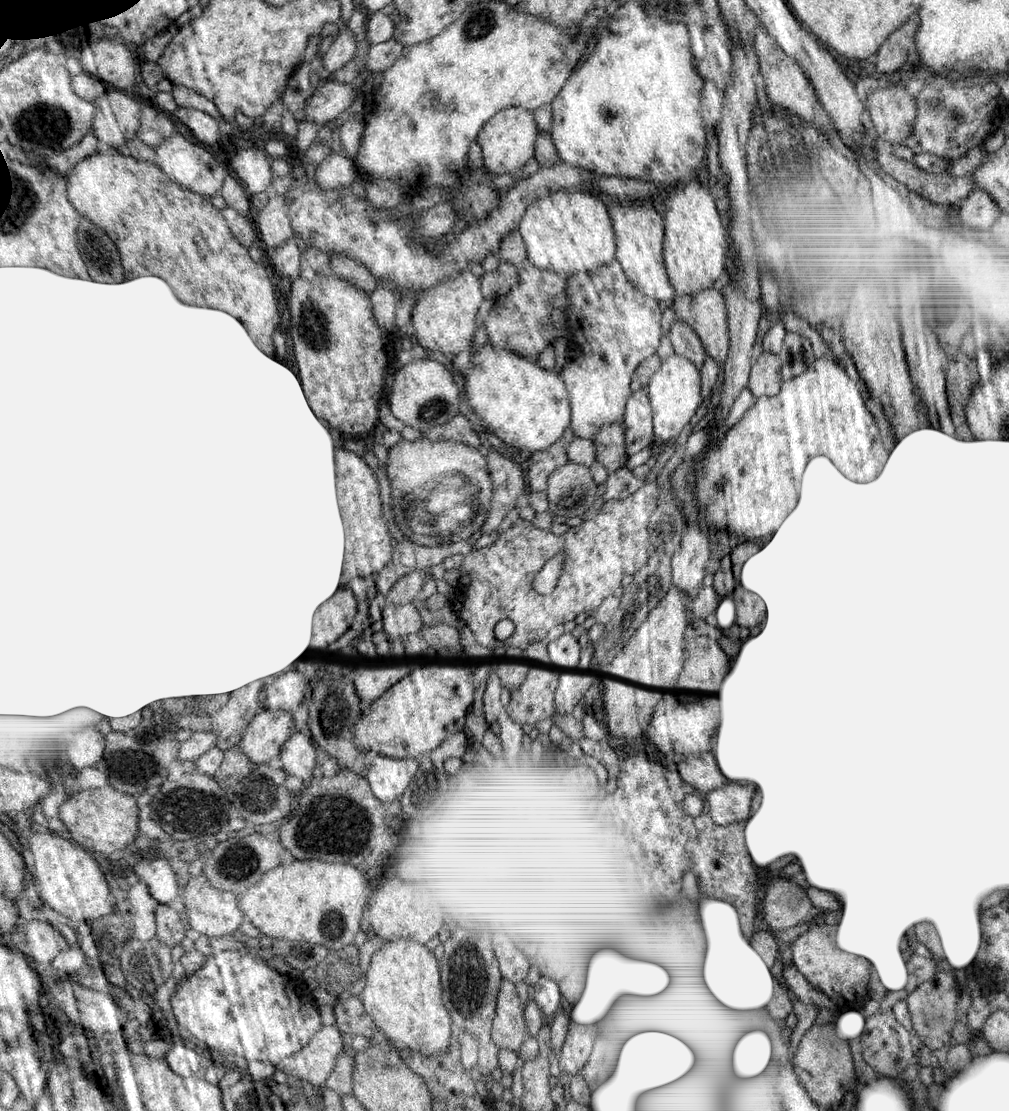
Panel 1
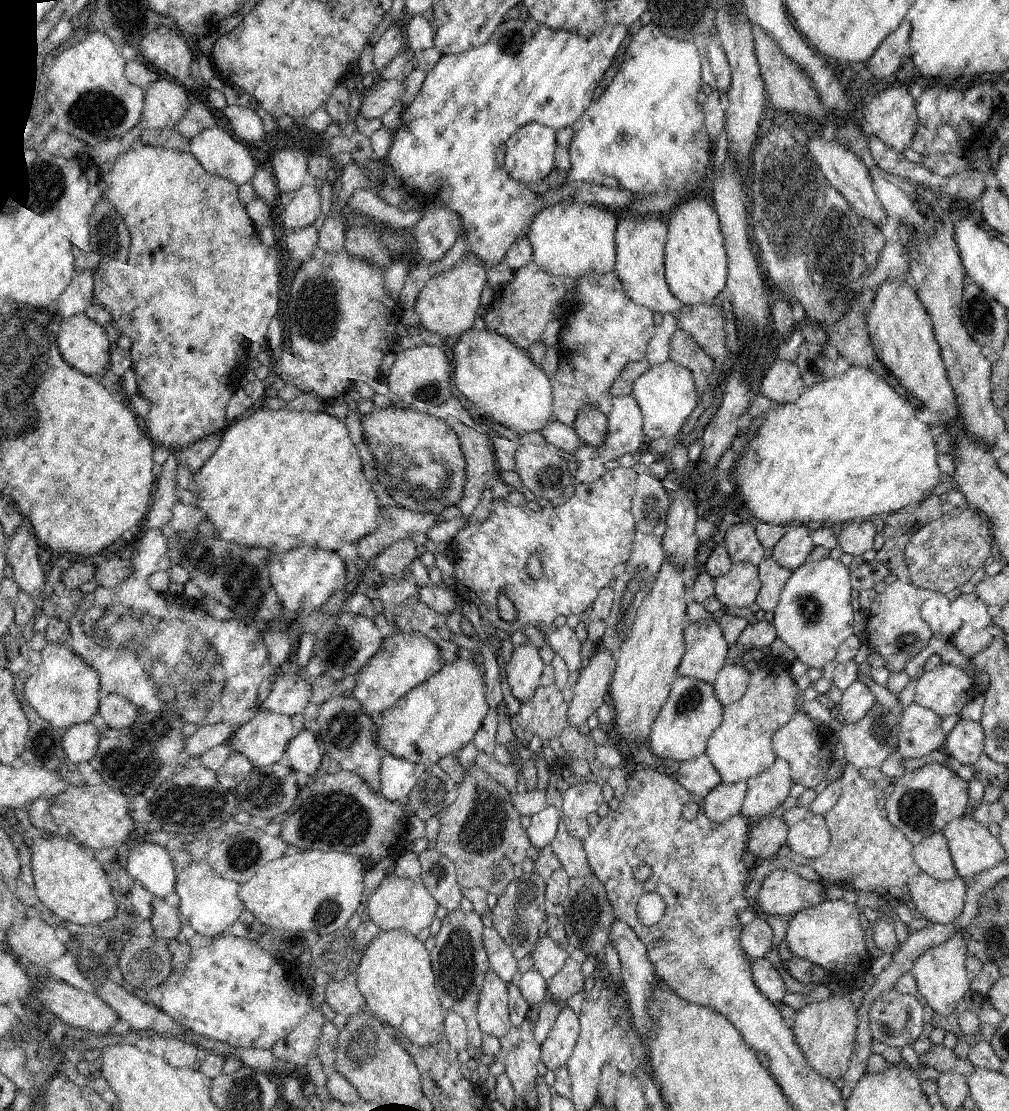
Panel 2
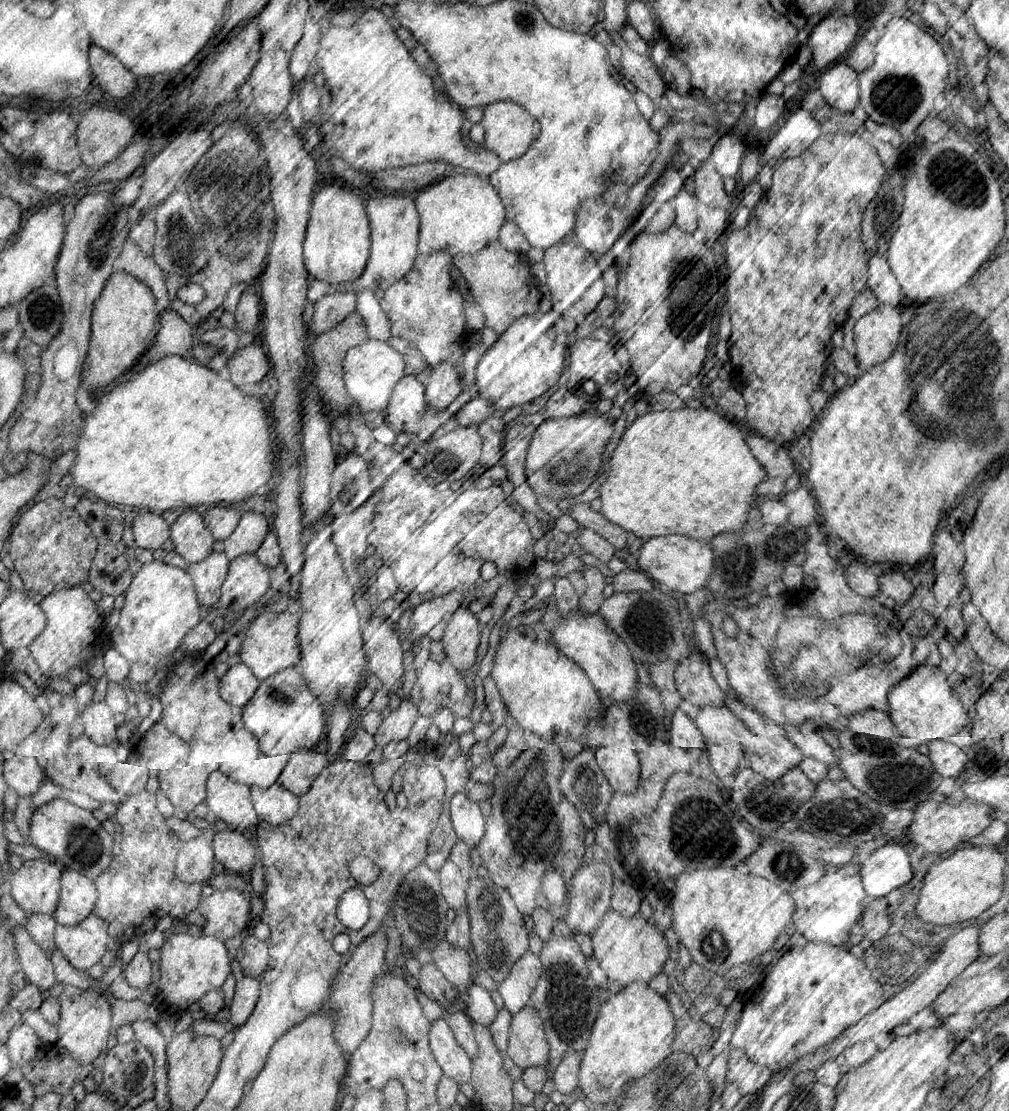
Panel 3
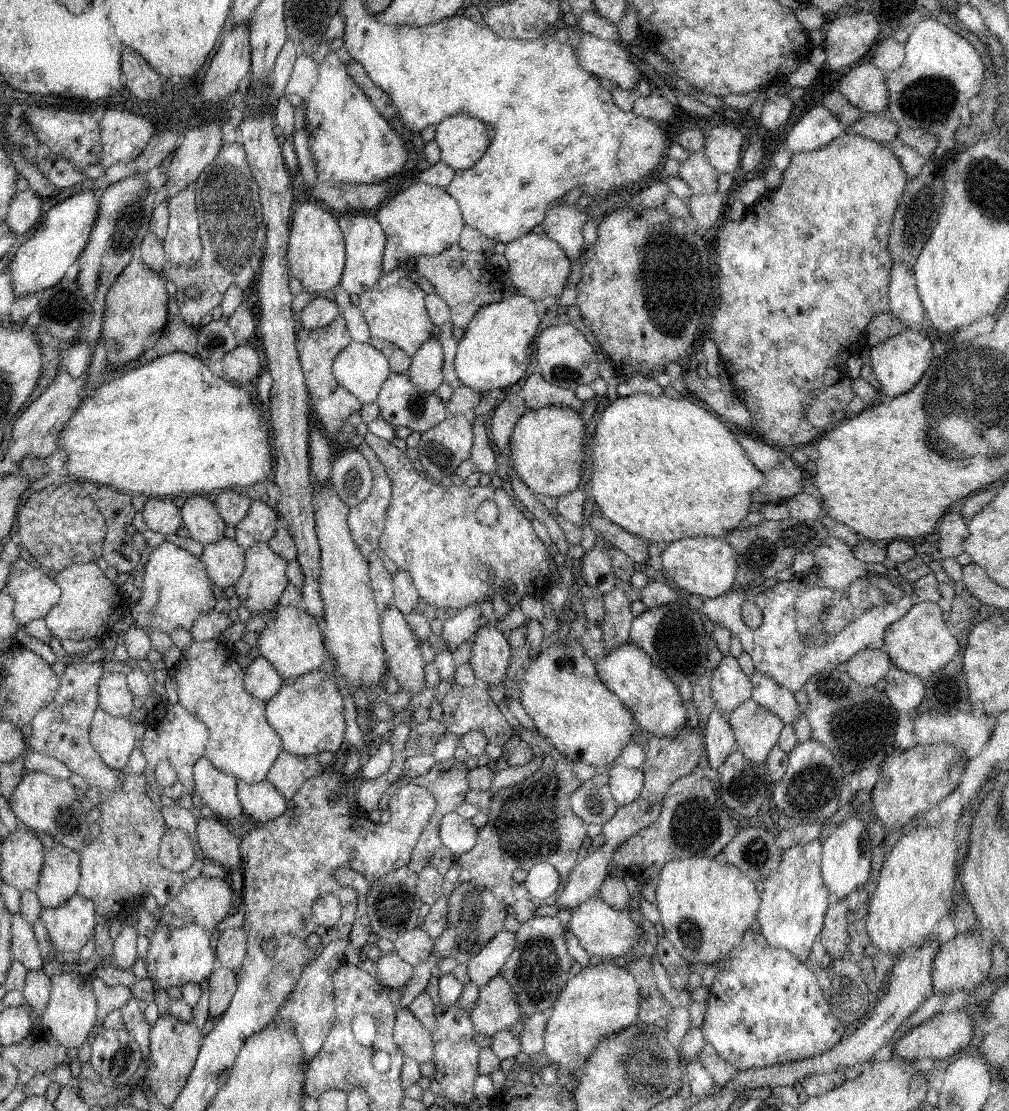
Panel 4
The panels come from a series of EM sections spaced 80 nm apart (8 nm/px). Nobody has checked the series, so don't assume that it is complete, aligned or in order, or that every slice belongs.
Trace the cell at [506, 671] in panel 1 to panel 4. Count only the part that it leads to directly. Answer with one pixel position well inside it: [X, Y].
[490, 654]

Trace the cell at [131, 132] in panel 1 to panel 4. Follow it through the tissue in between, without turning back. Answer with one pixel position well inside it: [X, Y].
[865, 87]

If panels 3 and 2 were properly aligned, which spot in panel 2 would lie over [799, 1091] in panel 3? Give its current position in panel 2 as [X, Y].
[242, 1073]

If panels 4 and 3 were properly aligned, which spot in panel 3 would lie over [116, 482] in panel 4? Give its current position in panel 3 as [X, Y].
[107, 495]

